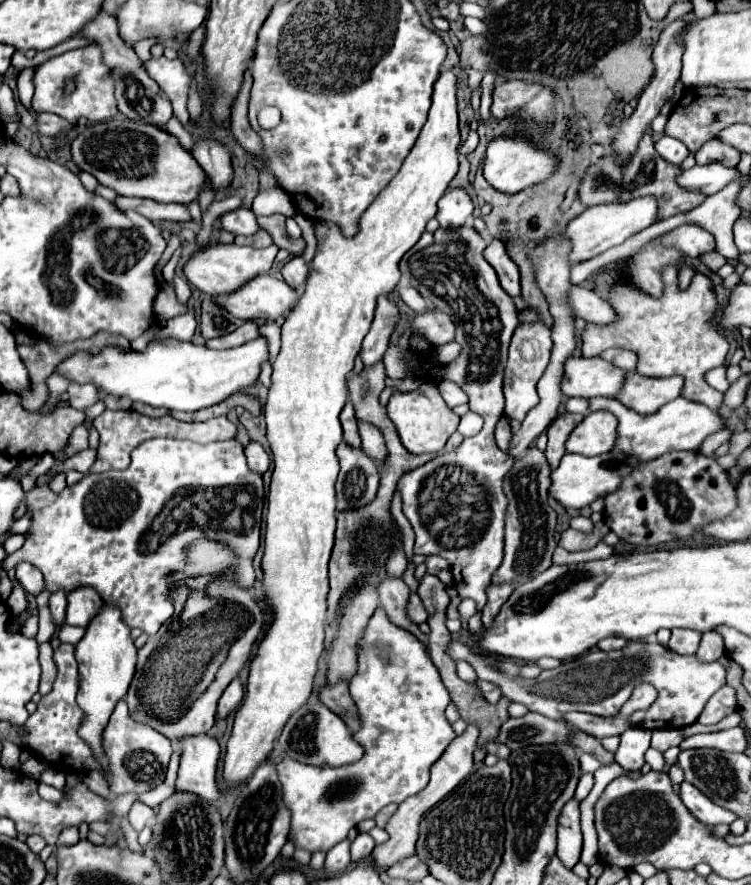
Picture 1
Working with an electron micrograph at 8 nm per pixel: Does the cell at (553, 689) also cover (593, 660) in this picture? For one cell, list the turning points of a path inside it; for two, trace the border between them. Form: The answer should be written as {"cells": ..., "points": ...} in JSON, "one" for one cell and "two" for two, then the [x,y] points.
{"cells":"one","points":[[571,676]]}

